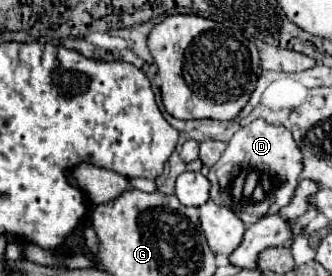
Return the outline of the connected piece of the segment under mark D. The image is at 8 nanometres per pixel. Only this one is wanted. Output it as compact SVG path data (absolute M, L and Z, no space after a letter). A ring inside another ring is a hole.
M257 119L247 127L239 129L231 137L225 153L211 167L207 175L207 179L211 181L209 199L217 205L229 207L231 211L237 213L237 217L245 225L249 225L253 219L277 213L281 207L285 207L291 201L299 183L301 169L303 169L303 155L291 137L291 131L281 125L275 127L265 123L263 119ZM221 175L229 177L229 183L225 187L221 187L219 183Z

